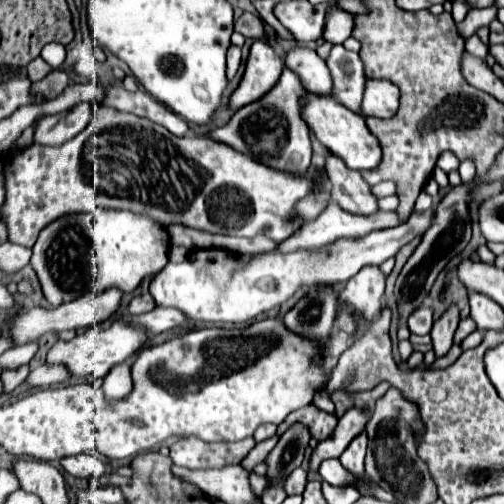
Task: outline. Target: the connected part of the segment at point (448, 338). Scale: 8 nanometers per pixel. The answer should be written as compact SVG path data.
M451 305L435 323L431 329L431 339L433 339L433 351L437 357L443 357L451 345L453 345L453 333L459 323L459 309L457 305Z

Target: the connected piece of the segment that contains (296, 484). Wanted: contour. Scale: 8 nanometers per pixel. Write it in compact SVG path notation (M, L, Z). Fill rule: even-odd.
M297 467L293 473L289 473L283 481L283 489L287 495L301 495L307 483L307 473L303 467Z

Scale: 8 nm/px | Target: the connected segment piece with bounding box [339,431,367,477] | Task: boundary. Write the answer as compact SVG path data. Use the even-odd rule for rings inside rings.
M359 433L349 447L343 451L343 455L339 457L341 465L345 469L349 469L353 475L363 477L363 459L365 459L365 449L367 449L367 433Z

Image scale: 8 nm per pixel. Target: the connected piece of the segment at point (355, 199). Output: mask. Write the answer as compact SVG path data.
M329 153L325 171L331 181L331 199L339 203L339 207L355 215L371 215L377 211L377 197L371 195L371 187L357 171L349 169L341 157Z

